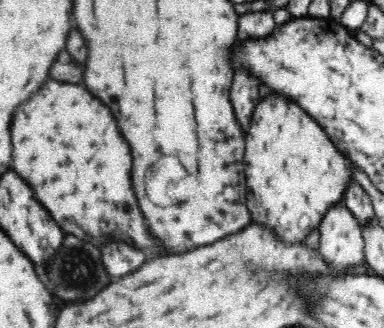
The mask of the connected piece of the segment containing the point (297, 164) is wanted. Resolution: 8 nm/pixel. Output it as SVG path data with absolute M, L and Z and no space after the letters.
M275 93L262 98L252 111L245 136L246 205L251 221L271 229L286 245L304 243L326 211L343 201L352 170L324 128L295 101Z

